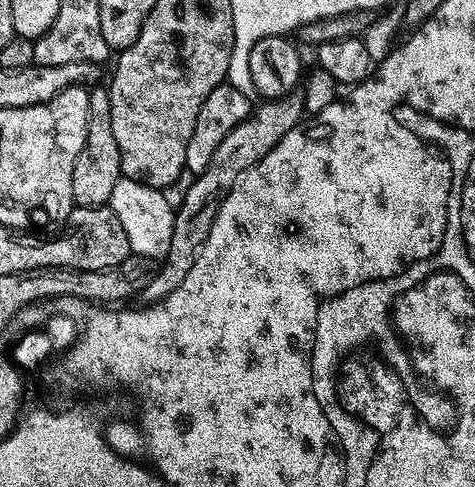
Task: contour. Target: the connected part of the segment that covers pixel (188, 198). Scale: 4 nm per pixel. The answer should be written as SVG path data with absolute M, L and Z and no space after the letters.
M290 97L286 105L274 105L270 99L263 100L259 109L257 106L249 117L232 127L228 135L224 135L220 147L216 147L212 159L208 159L208 167L204 167L204 171L195 176L192 187L188 187L188 195L184 195L184 203L176 207L172 247L168 247L164 260L159 264L163 265L159 267L158 274L147 283L146 290L142 293L143 302L160 301L176 291L180 283L184 283L184 275L192 271L192 263L196 263L196 255L200 255L200 247L204 247L204 239L208 239L208 231L212 231L216 211L220 211L220 203L224 203L228 191L232 191L240 175L260 163L260 159L264 159L264 155L268 155L268 151L272 151L272 147L276 147L276 143L280 143L280 139L284 139L284 135L288 135L292 127L302 124L304 119L294 113L294 109L298 109L298 101L304 100L302 97Z

